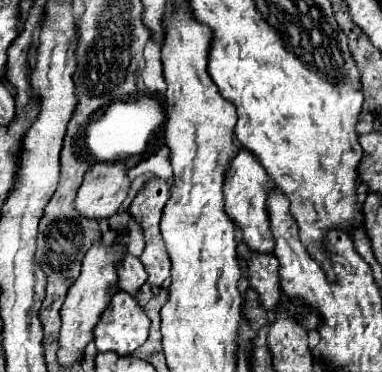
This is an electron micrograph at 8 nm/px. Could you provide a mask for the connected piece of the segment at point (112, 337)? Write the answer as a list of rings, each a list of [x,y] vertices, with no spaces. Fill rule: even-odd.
[[[126,292],[114,294],[112,302],[104,310],[100,322],[94,328],[94,342],[98,352],[116,352],[118,356],[130,356],[148,338],[148,316],[134,296]]]

